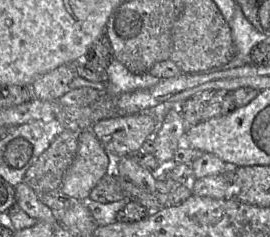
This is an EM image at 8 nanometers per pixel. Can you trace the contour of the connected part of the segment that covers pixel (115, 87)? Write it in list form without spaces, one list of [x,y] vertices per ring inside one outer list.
[[[113,59],[106,67],[108,74],[106,94],[118,99],[120,95],[156,85],[160,79],[146,74],[134,74],[121,62]]]

